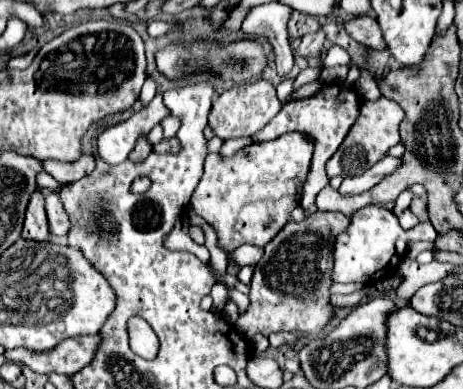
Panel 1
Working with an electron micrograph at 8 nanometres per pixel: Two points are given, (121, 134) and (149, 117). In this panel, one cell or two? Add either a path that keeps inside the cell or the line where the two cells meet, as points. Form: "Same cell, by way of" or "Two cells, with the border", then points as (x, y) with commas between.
Same cell, by way of (134, 122)

